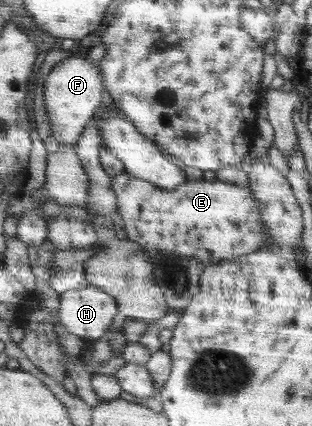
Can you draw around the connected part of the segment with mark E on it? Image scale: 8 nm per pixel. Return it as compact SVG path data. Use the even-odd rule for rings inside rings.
M126 173L115 177L113 186L127 238L143 245L147 251L165 250L165 253L197 257L213 265L259 252L273 238L265 225L261 202L250 185L241 187L218 179L215 182L189 181L175 190L167 190Z

